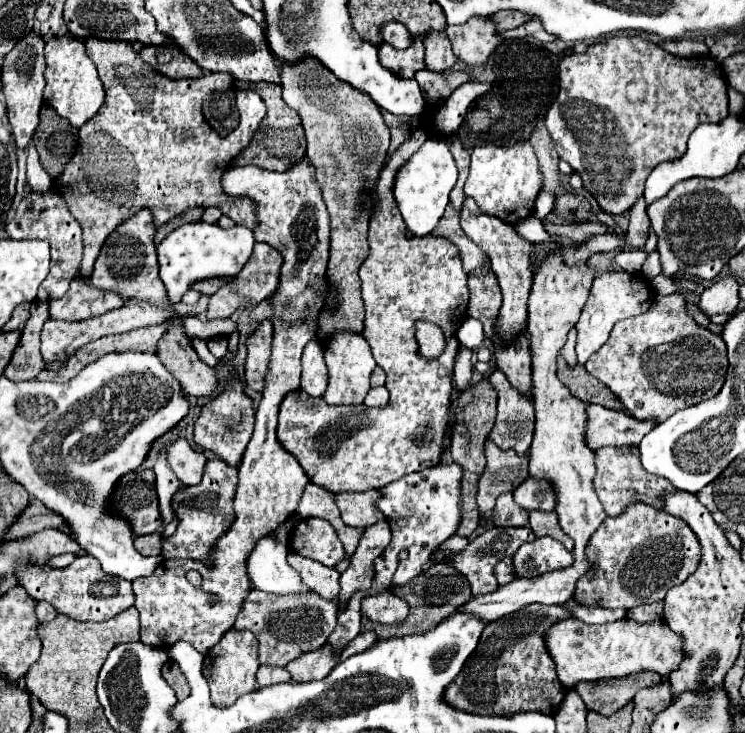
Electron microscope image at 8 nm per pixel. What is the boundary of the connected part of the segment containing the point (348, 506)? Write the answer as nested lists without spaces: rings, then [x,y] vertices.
[[[373,491],[363,493],[335,493],[335,503],[341,511],[341,519],[349,527],[365,529],[383,519],[381,513],[373,507]]]

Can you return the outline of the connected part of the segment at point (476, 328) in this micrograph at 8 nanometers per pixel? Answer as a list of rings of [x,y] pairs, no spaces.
[[[469,317],[469,319],[459,327],[457,339],[461,341],[461,347],[465,347],[465,349],[471,349],[471,351],[479,349],[481,343],[483,343],[483,339],[485,339],[485,335],[483,335],[483,325],[479,325],[477,319],[471,319],[471,317]]]

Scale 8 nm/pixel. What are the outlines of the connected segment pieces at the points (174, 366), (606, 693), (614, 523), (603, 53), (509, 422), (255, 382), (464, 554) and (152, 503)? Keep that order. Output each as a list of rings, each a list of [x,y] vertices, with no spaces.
[[[173,317],[173,327],[161,337],[157,355],[163,365],[175,375],[187,395],[209,397],[217,387],[217,371],[207,367],[191,347],[189,337],[183,333],[181,319]]]
[[[635,673],[631,677],[615,677],[611,681],[581,681],[573,691],[579,693],[589,711],[609,717],[625,707],[639,689],[653,687],[659,679],[661,677],[653,673]]]
[[[633,503],[621,517],[607,517],[607,521],[603,521],[603,525],[591,537],[587,545],[587,557],[593,567],[577,581],[573,597],[583,605],[607,609],[633,609],[643,603],[663,601],[671,587],[683,583],[695,571],[695,565],[699,565],[699,553],[699,539],[683,519],[643,503]]]
[[[625,33],[593,43],[581,55],[571,53],[561,59],[559,93],[547,111],[545,125],[559,157],[581,175],[583,187],[597,199],[599,207],[609,215],[623,215],[643,195],[645,179],[655,165],[679,159],[687,151],[689,133],[699,123],[717,123],[727,115],[727,83],[721,65],[713,57],[683,59],[663,51],[641,35]]]
[[[499,369],[489,375],[489,381],[499,393],[497,421],[489,439],[501,449],[515,449],[519,455],[525,455],[535,431],[533,395],[519,393]]]
[[[263,321],[245,341],[247,347],[245,379],[253,391],[263,389],[263,375],[267,373],[267,363],[271,355],[271,339],[273,339],[273,325],[271,321]]]
[[[491,527],[483,535],[479,535],[477,539],[469,541],[459,553],[443,555],[441,561],[453,565],[461,575],[465,575],[471,585],[473,597],[479,597],[483,593],[493,593],[495,589],[499,589],[499,583],[495,581],[493,565],[497,565],[503,557],[513,557],[523,543],[533,541],[533,539],[535,539],[535,533],[531,533],[529,527]]]
[[[137,471],[125,475],[113,493],[113,509],[131,521],[135,535],[155,533],[163,525],[155,491],[155,473]]]

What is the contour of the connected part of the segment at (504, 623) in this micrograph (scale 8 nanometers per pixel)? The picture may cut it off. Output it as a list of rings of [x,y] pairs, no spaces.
[[[533,603],[517,613],[491,621],[483,631],[475,653],[467,659],[457,679],[447,687],[447,703],[477,715],[511,717],[525,711],[555,715],[565,697],[565,689],[557,679],[555,663],[547,653],[543,633],[547,627],[565,617],[569,615],[563,605]]]

